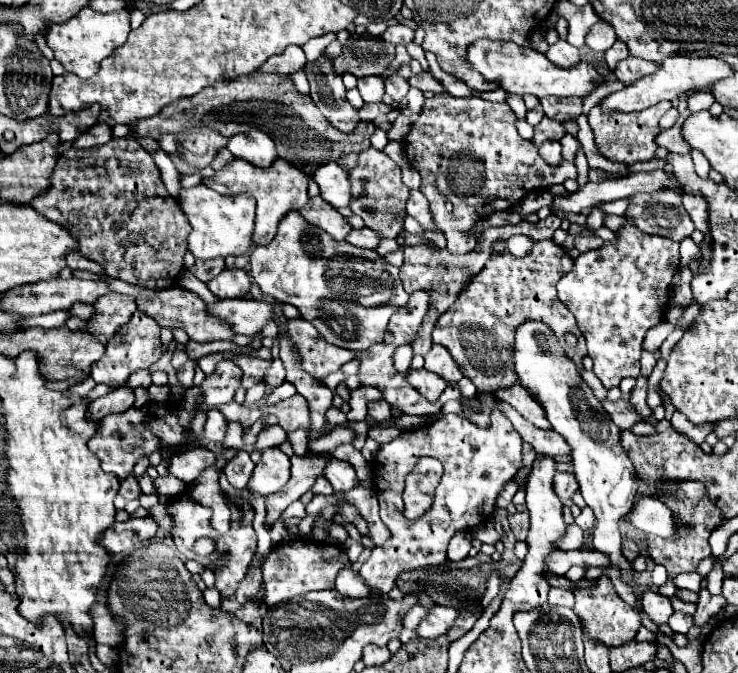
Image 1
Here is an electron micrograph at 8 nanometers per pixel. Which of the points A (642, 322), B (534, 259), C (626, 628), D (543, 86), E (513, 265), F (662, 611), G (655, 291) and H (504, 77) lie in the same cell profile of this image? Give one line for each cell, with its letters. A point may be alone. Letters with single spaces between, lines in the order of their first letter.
A G
B E
C
D H
F

